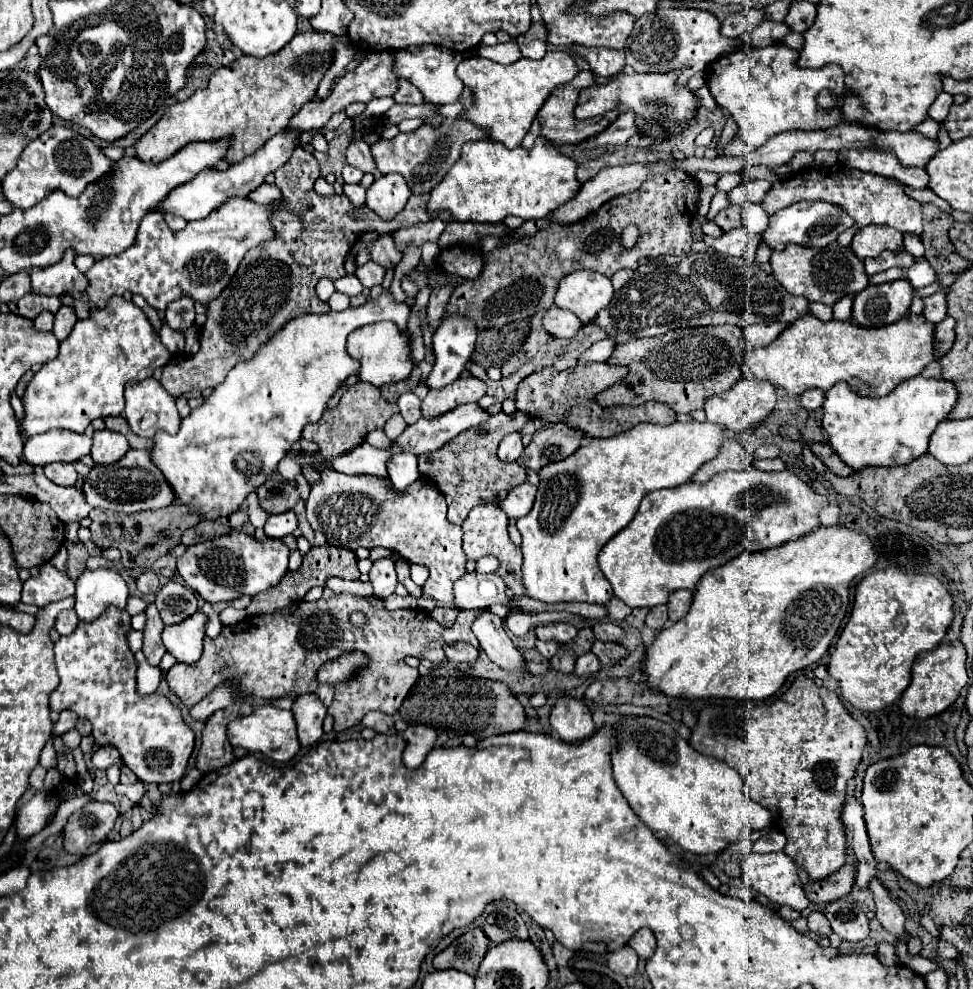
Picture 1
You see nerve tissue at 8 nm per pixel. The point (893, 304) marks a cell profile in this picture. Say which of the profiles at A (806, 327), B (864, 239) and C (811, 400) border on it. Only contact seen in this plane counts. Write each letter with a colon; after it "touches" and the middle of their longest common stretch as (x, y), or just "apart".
A: touches (878, 326)
B: apart
C: apart

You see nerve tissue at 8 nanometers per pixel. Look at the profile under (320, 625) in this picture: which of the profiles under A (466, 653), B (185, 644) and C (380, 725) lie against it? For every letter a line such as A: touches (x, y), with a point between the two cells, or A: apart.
A: touches (455, 642)
B: touches (200, 655)
C: touches (375, 710)

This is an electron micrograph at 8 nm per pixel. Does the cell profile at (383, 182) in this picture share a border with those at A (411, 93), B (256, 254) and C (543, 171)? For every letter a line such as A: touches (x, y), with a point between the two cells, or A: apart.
A: apart
B: touches (385, 219)
C: apart

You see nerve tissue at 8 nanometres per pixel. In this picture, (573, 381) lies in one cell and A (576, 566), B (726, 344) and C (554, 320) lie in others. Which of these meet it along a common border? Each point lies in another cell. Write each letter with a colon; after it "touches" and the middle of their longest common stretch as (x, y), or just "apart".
A: touches (632, 426)
B: touches (627, 405)
C: apart

